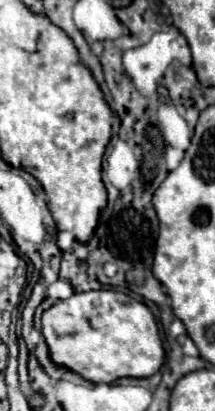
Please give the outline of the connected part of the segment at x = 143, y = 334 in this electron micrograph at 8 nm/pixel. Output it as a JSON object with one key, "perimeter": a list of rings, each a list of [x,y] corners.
{"perimeter":[[[92,290],[74,294],[68,300],[58,300],[42,314],[42,332],[48,342],[52,360],[60,366],[78,372],[94,384],[114,382],[124,376],[148,378],[156,374],[164,362],[164,348],[154,314],[144,302],[118,290]]]}

